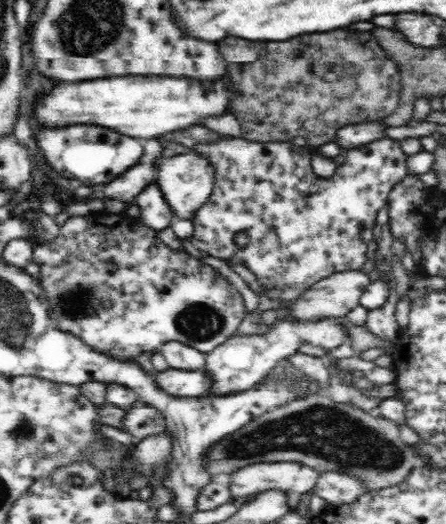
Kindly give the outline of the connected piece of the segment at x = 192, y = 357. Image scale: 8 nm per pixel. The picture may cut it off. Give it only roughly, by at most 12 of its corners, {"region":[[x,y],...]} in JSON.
{"region":[[178,341],[157,350],[170,369],[205,369],[205,353]]}

